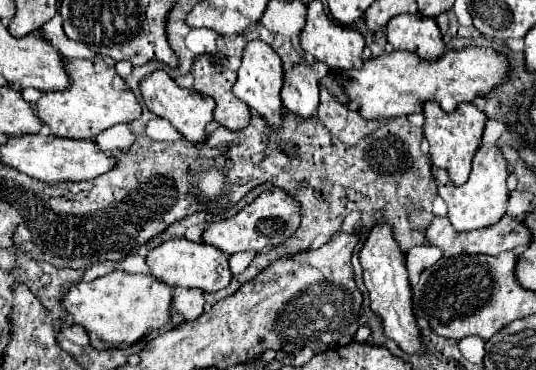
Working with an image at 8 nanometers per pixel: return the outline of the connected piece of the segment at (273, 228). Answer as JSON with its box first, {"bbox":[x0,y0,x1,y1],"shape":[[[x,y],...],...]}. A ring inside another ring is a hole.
{"bbox":[202,187,300,255],"shape":[[[272,187],[272,189],[262,191],[238,215],[226,219],[226,221],[220,221],[220,223],[206,225],[202,241],[218,247],[226,255],[234,255],[238,251],[256,251],[258,253],[266,245],[270,245],[270,247],[282,245],[288,237],[294,235],[298,225],[300,225],[300,203],[294,197],[290,197],[286,191]]]}

